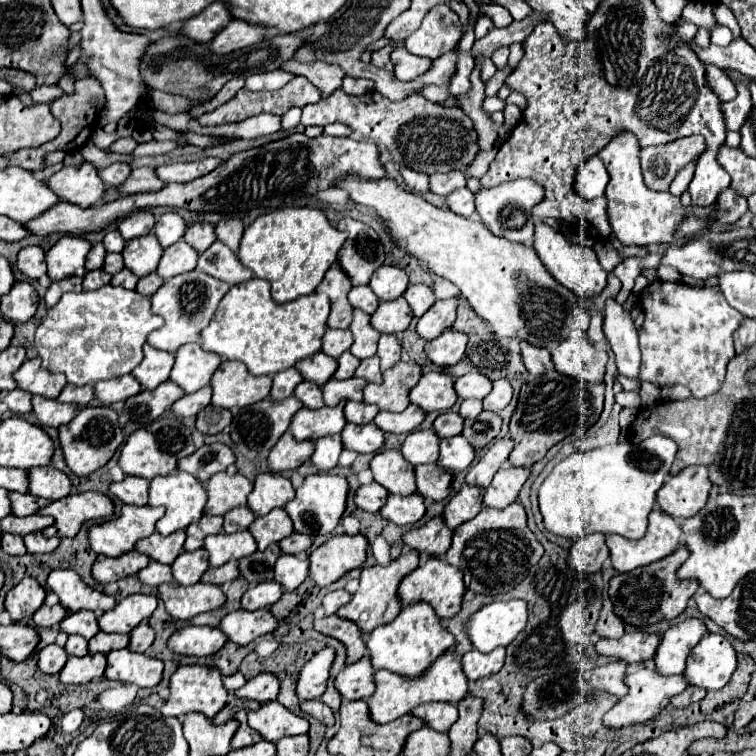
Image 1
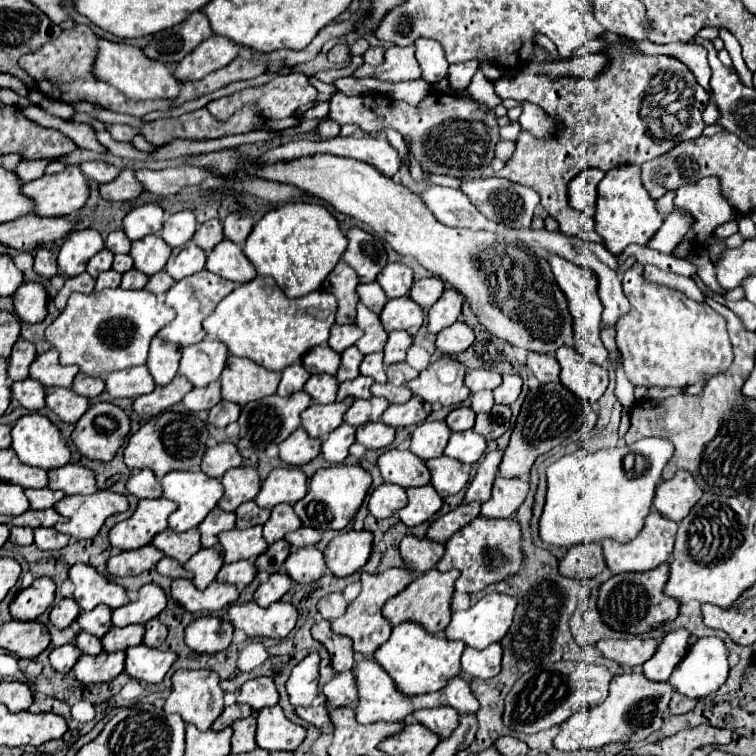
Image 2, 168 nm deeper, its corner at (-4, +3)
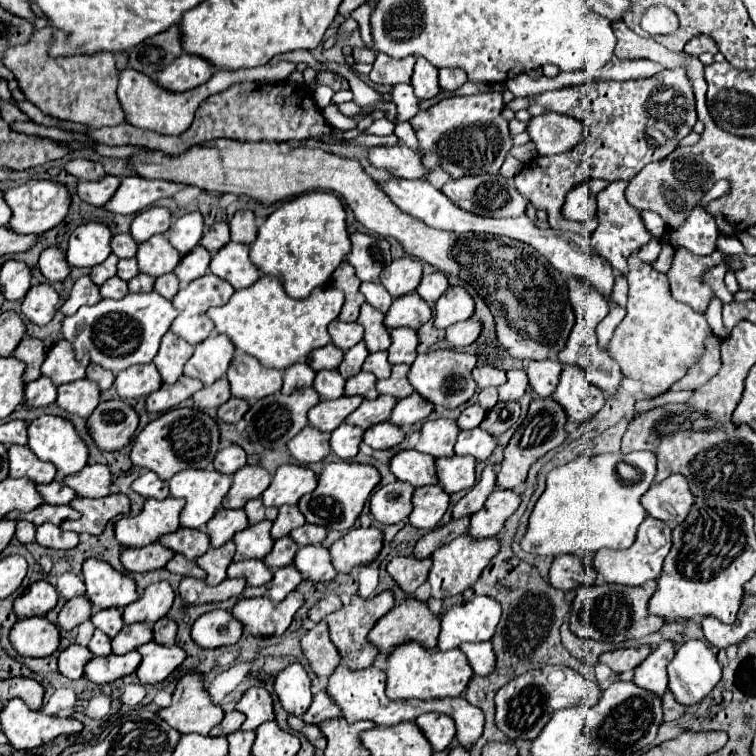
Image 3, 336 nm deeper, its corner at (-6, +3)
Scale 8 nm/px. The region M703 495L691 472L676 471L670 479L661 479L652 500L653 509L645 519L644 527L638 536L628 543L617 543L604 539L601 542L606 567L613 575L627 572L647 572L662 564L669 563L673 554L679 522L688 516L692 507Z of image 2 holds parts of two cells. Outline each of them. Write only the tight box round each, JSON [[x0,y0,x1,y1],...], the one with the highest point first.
[[652,471,703,523],[601,509,679,575]]

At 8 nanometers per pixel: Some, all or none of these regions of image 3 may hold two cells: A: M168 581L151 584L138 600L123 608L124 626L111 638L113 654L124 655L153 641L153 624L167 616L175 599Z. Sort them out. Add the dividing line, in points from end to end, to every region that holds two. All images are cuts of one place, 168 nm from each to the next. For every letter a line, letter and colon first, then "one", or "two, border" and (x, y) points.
A: two, border (124, 625), (134, 622), (148, 622), (152, 625)

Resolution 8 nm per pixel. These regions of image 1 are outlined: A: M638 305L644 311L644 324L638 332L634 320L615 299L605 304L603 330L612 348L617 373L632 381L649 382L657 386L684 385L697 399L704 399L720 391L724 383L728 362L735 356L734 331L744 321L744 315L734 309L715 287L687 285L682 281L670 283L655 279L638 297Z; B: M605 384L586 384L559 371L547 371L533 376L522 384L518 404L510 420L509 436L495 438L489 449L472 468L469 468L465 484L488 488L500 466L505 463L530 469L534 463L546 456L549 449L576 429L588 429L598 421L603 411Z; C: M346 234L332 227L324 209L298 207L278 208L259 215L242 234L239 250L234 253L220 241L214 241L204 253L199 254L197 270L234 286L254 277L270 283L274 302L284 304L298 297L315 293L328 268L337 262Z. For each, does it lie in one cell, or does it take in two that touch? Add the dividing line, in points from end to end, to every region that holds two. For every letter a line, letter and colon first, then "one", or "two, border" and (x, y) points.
A: two, border (638, 332), (638, 348), (640, 352), (639, 379), (641, 381)
B: two, border (508, 436), (513, 443), (513, 447), (507, 457), (508, 462)
C: two, border (237, 253), (237, 258), (252, 273)

